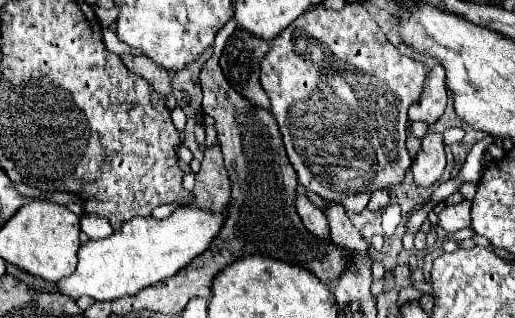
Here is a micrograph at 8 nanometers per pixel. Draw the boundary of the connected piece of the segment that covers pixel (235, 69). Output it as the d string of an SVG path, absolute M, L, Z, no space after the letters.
M236 28L236 32L228 38L220 58L220 66L230 84L262 108L270 108L270 100L258 80L260 60L266 56L266 52L268 42L252 36L244 28Z

